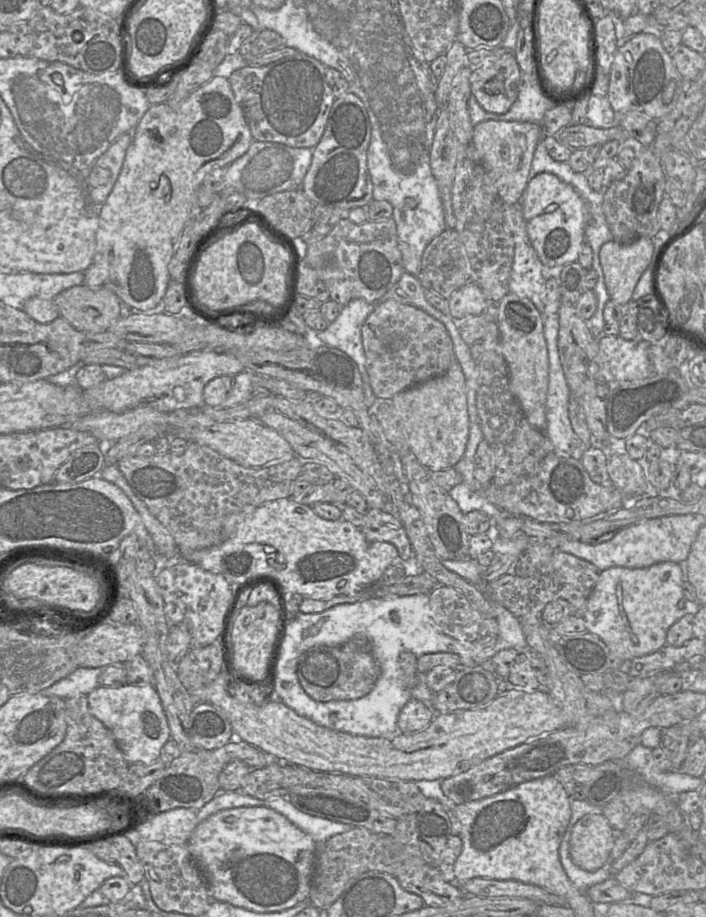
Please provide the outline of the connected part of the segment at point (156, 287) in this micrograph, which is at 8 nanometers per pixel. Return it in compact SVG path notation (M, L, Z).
M214 76L210 81L208 81L206 84L202 85L201 87L199 87L198 89L196 89L193 93L191 93L184 101L182 101L177 107L170 107L167 103L160 103L160 104L156 104L156 105L150 105L149 109L147 110L147 112L143 115L143 117L141 118L141 120L138 122L138 124L136 125L136 127L134 128L133 132L132 132L132 142L130 144L130 146L128 147L127 151L126 151L126 155L123 161L123 165L121 168L121 171L118 175L118 178L110 192L110 194L108 195L107 199L105 200L105 202L98 208L98 228L96 231L96 249L94 252L94 256L93 256L93 260L92 263L90 264L90 266L84 271L84 280L83 280L83 285L91 288L91 289L108 289L112 292L114 292L121 301L125 302L127 305L129 305L131 308L136 309L137 311L140 312L148 312L148 311L152 311L152 310L157 310L160 308L161 306L161 301L164 297L164 294L166 292L167 286L170 279L170 275L169 275L169 271L168 271L168 265L170 263L170 260L175 252L175 248L177 246L179 237L184 229L184 227L186 226L186 224L191 221L192 219L194 219L197 214L199 214L199 212L202 210L201 208L199 208L196 204L195 204L195 194L198 190L198 188L202 185L204 178L206 177L206 175L211 172L214 168L220 168L220 167L226 167L229 164L231 164L233 161L235 161L236 159L238 159L239 157L241 157L242 155L244 155L247 150L250 147L251 142L253 141L252 135L251 135L251 131L250 128L248 126L248 123L245 119L245 116L243 114L243 110L240 107L240 105L236 102L235 97L234 97L234 93L233 90L231 88L231 84L229 82L229 80L227 78L221 77L221 76Z

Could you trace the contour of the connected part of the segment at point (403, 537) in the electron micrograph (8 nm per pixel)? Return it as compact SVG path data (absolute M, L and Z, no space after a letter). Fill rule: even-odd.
M368 509L365 512L363 525L359 528L368 541L383 541L393 544L397 551L397 560L407 560L412 555L412 546L406 530L398 517L383 510Z

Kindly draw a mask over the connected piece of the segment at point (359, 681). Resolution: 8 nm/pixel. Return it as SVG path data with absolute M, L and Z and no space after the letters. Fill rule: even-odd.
M355 635L341 645L317 645L306 650L298 660L297 677L305 693L317 702L355 700L373 689L380 677L380 666L373 655L370 640L365 635Z

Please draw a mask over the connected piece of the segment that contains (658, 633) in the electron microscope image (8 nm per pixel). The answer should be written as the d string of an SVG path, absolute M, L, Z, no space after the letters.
M660 562L645 568L610 567L600 571L583 615L586 631L597 635L621 660L653 653L666 645L668 629L686 614L683 594L685 563Z

